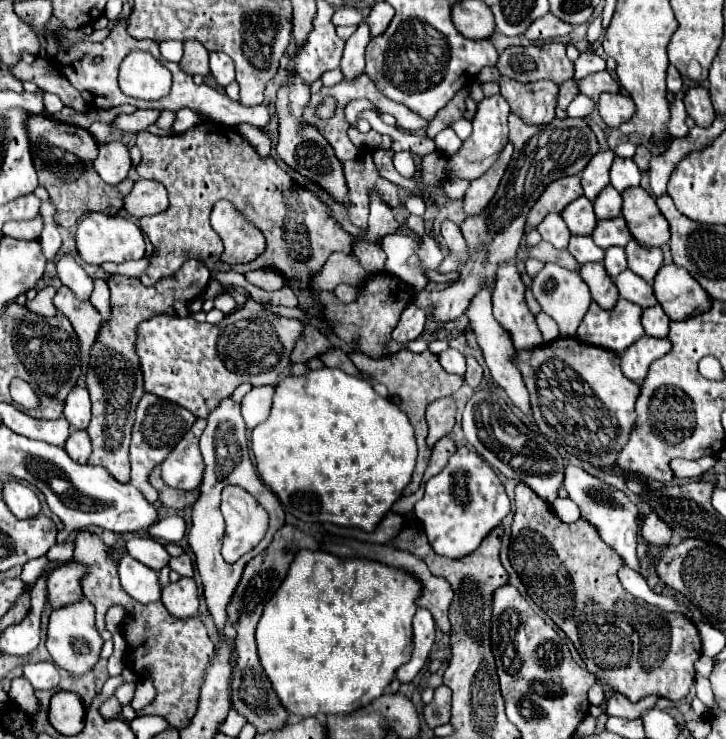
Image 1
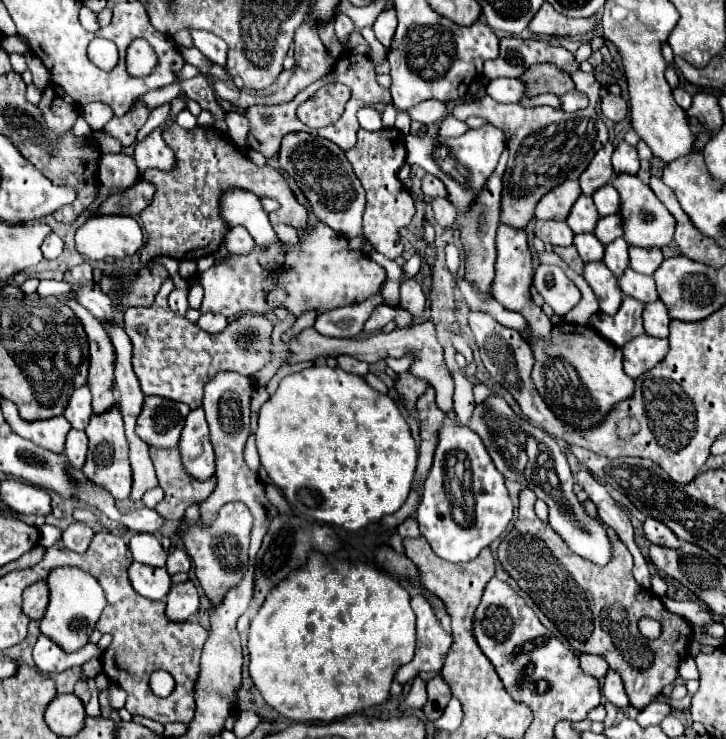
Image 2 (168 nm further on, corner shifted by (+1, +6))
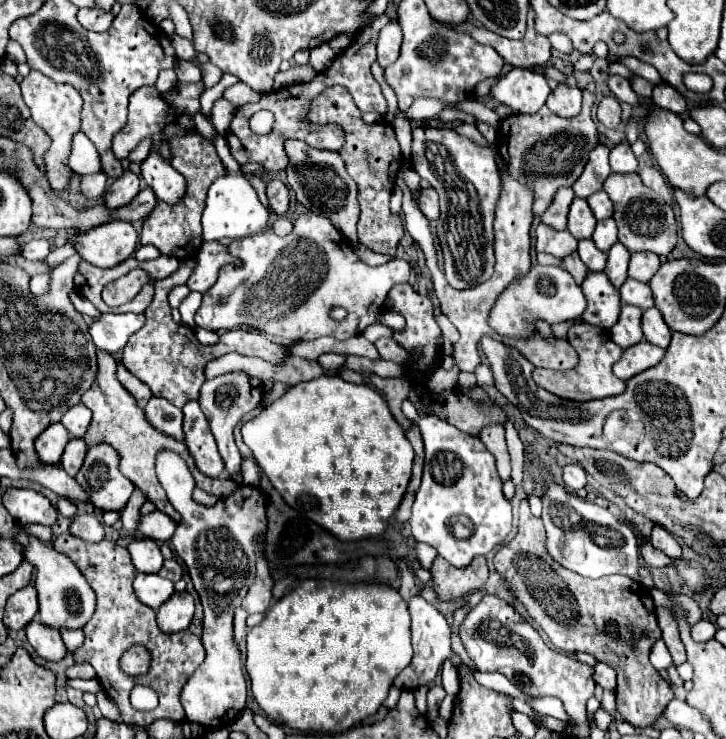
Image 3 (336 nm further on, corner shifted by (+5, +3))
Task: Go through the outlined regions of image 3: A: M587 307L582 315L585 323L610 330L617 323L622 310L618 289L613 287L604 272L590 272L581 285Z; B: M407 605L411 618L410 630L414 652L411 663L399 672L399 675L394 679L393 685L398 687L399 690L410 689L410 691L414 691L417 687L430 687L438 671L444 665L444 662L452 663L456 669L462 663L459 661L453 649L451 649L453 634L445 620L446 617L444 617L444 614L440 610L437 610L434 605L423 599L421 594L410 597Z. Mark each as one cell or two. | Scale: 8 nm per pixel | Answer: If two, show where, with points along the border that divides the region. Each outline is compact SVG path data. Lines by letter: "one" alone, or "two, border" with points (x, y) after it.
A: one
B: one

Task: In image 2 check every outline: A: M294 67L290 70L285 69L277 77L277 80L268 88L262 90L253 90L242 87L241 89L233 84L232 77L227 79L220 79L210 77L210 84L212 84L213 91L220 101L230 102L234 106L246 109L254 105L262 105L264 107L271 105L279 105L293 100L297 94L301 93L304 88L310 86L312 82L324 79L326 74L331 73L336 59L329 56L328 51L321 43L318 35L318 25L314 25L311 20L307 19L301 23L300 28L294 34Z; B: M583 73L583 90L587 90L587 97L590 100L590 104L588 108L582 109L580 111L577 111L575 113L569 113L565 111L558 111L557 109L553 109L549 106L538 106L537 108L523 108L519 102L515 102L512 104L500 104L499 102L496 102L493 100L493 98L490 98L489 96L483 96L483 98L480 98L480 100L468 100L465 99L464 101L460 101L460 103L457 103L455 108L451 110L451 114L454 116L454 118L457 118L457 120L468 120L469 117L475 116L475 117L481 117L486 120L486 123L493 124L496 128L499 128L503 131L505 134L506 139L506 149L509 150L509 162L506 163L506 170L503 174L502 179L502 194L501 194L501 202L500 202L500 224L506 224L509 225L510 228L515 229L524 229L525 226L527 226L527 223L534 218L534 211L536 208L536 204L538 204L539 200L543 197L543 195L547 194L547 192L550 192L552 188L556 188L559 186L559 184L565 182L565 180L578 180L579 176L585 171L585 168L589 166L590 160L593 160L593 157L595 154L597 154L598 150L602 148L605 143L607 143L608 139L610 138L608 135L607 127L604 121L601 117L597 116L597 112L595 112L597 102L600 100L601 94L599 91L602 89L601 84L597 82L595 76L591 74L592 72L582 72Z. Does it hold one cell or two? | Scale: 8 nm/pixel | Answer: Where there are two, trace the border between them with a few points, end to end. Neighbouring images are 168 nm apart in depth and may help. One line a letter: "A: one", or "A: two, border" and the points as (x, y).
A: one
B: one

